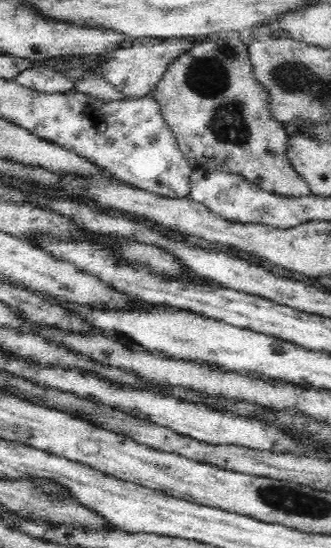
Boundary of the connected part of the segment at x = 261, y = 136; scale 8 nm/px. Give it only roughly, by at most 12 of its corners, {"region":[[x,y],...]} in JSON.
{"region":[[208,35],[151,95],[194,169],[311,194],[245,35]]}

